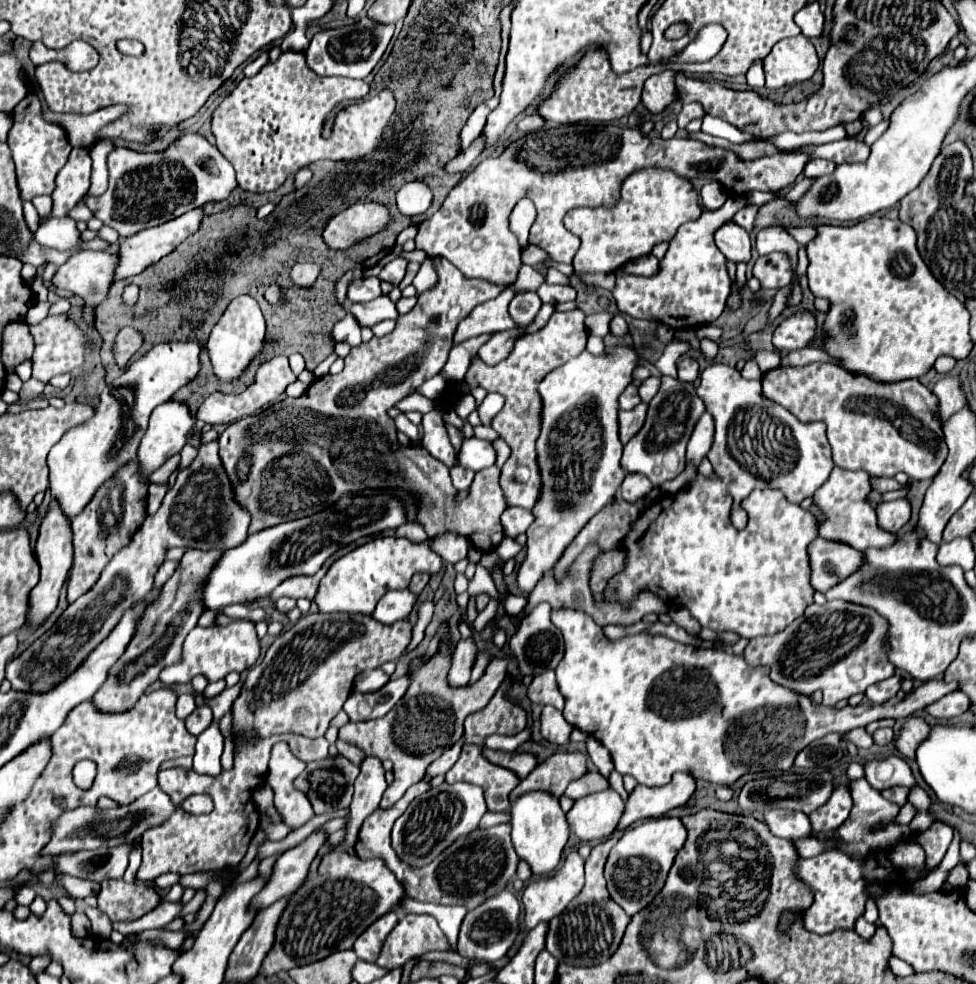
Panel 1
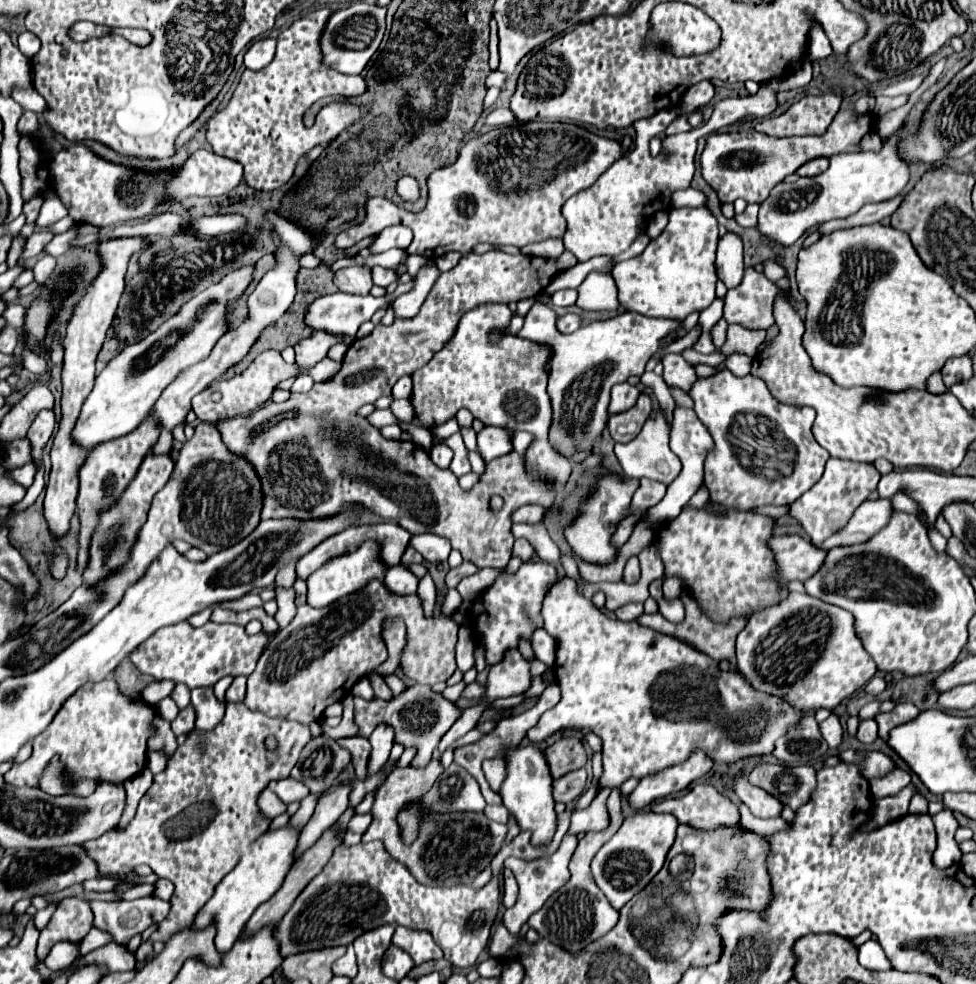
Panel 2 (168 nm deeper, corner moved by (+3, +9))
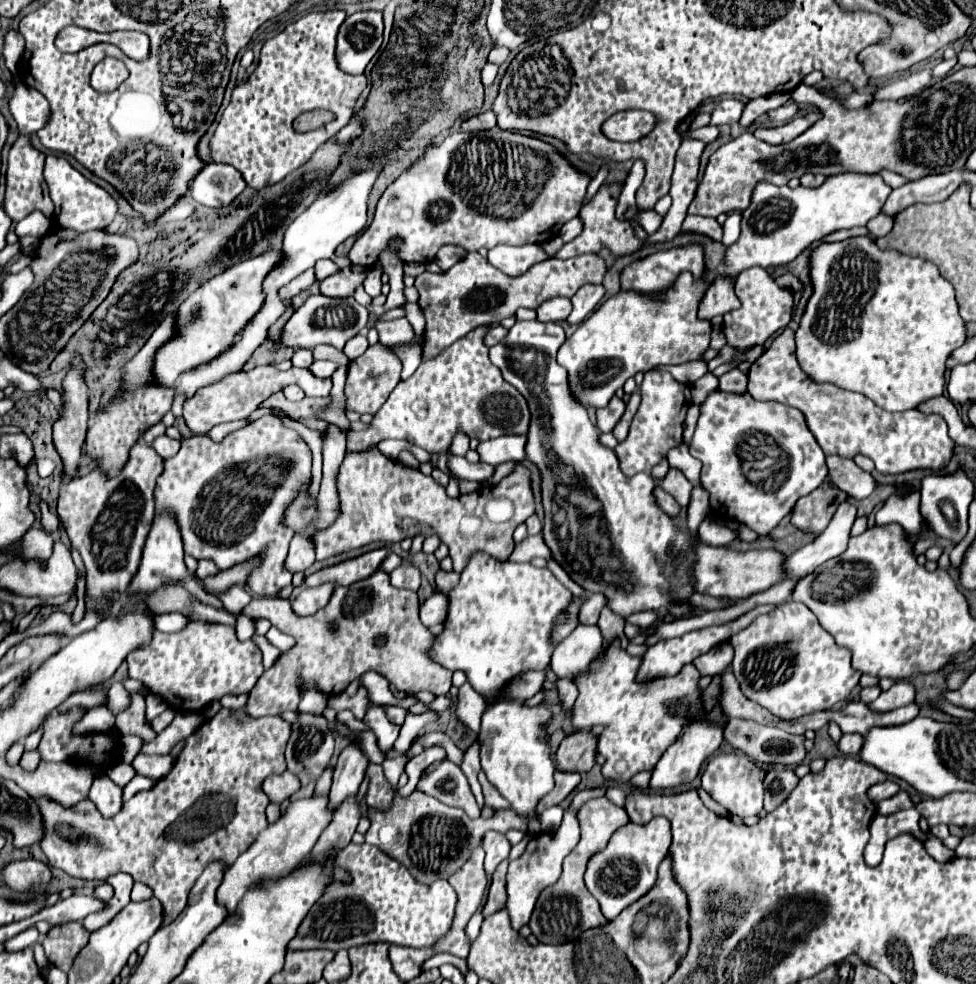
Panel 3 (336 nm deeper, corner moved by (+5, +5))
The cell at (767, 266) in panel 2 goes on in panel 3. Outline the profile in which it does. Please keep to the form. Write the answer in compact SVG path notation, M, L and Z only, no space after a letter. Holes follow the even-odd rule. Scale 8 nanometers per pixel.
M785 274L785 276L779 276L779 278L775 278L775 282L781 286L781 288L797 288L797 290L801 290L801 280L795 276L795 274Z

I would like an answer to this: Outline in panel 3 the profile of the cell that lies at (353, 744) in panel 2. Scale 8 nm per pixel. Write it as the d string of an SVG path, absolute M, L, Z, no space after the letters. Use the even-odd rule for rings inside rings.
M369 764L367 768L369 776L369 790L367 790L367 804L375 810L387 810L391 806L391 800L395 798L395 788L387 782L383 776L383 768L377 764Z

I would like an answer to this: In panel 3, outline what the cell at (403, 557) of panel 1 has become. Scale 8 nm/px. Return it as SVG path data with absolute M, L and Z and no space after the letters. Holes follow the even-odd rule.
M321 584L317 588L305 588L291 602L291 608L297 612L297 616L311 616L327 604L327 600L331 598L333 588L335 588L333 584Z

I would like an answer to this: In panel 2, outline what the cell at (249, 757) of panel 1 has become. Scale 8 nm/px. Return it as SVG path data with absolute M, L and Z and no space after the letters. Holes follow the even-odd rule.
M243 702L227 704L225 718L211 732L193 730L189 740L177 748L177 752L169 758L167 768L153 778L151 788L139 800L137 814L133 822L125 830L111 830L97 840L85 842L89 856L99 864L102 875L125 876L133 872L137 866L147 864L155 874L167 878L175 884L175 894L171 898L171 912L159 924L159 928L145 940L135 952L137 962L147 962L153 956L155 942L167 942L173 934L189 928L203 908L203 904L213 896L215 886L237 866L241 856L251 848L251 844L269 828L269 820L257 808L259 794L267 788L267 784L275 778L287 778L291 768L297 764L301 750L313 738L311 730L299 722L269 718L261 712L251 712ZM267 736L275 736L279 748L269 752L263 742Z

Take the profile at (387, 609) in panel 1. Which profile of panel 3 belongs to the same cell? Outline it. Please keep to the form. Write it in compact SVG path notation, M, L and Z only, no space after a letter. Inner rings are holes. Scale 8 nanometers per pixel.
M401 564L391 574L391 584L397 588L407 588L417 592L419 590L419 570L413 564Z

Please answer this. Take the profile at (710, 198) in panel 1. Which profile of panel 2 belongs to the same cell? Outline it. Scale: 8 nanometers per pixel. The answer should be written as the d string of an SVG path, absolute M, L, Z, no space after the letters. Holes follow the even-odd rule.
M687 188L687 190L679 190L673 196L673 208L681 208L681 206L705 206L707 204L707 196L701 190L695 188Z

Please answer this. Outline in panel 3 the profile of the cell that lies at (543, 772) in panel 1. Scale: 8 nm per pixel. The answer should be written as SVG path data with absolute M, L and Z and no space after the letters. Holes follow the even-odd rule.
M579 730L567 736L557 748L557 768L571 772L589 772L595 766L597 736L591 730Z

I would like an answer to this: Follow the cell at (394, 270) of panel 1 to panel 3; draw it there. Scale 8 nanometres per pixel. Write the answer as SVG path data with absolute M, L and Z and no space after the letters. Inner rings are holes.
M377 266L377 268L373 268L373 270L367 274L367 278L365 278L365 282L363 282L365 292L367 292L371 298L375 298L375 296L381 294L381 274L383 274L383 270Z

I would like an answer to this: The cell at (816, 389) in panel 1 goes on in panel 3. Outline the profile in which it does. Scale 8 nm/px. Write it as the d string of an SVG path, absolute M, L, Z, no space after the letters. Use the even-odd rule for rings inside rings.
M785 328L783 334L779 334L773 340L769 350L765 350L763 356L751 366L751 370L749 370L749 394L755 400L781 402L781 404L787 404L787 406L801 410L811 434L815 436L817 444L821 446L821 450L827 456L837 454L843 458L853 458L855 454L867 454L881 474L901 474L901 472L917 470L917 468L941 470L947 466L947 462L953 456L953 440L947 436L947 424L941 416L921 414L919 410L911 410L911 412L897 414L897 424L881 424L883 410L879 406L871 404L871 400L867 400L863 394L847 392L835 384L819 384L807 376L799 368L799 362L795 356L795 338L793 336L795 334L789 328Z

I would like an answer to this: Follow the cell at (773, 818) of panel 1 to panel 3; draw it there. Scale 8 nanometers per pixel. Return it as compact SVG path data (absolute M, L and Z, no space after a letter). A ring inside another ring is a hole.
M715 754L701 774L701 788L719 802L729 814L757 816L763 810L763 778L765 772L745 754Z

